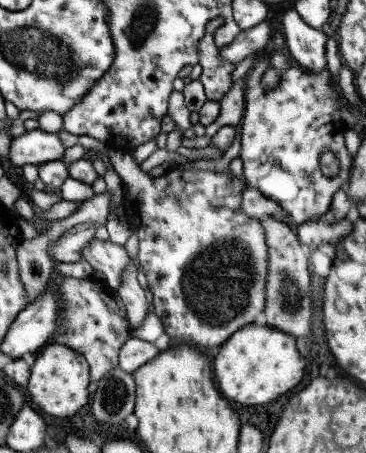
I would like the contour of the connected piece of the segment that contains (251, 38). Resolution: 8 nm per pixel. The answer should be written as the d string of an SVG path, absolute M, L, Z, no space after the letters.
M263 20L246 30L240 30L229 45L219 48L219 55L229 63L235 64L244 57L252 56L271 41L269 21Z

